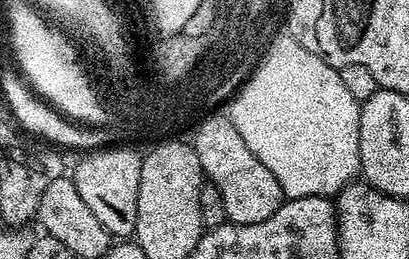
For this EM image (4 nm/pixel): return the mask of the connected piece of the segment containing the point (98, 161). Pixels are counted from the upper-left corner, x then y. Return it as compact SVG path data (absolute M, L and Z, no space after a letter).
M108 146L82 155L77 169L72 169L71 179L83 197L83 202L99 222L108 230L110 237L129 238L135 233L135 222L139 210L139 178L141 177L142 153L129 148Z

